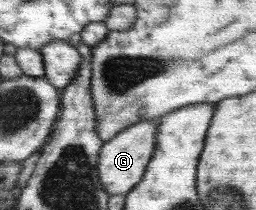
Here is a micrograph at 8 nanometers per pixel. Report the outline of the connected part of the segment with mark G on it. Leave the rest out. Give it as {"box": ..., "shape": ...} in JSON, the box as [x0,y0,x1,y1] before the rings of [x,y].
{"box":[98,115,164,194],"shape":[[[164,115],[138,121],[121,130],[116,137],[104,142],[98,164],[99,178],[106,193],[128,194],[146,174],[154,150],[157,148],[157,129]]]}

